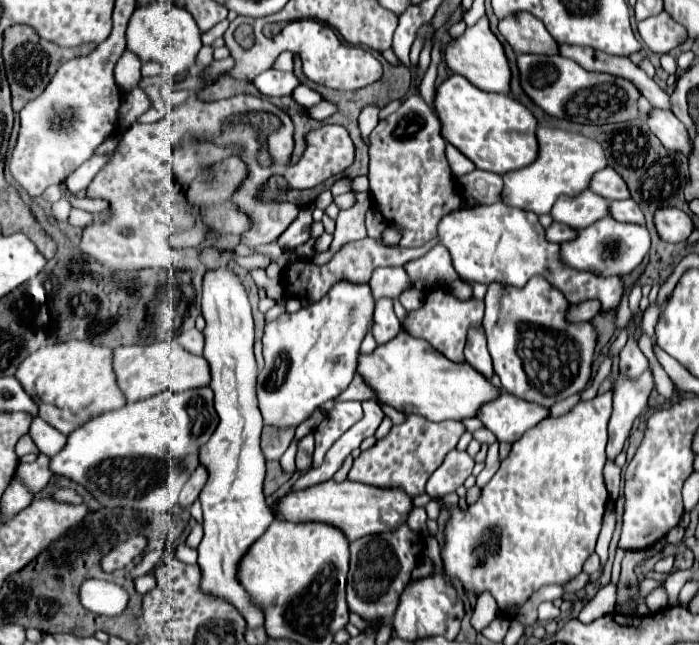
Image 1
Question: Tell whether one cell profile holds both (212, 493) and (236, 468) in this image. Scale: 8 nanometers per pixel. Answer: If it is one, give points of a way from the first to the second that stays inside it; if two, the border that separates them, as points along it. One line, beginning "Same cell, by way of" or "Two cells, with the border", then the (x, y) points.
Same cell, by way of (226, 477)

